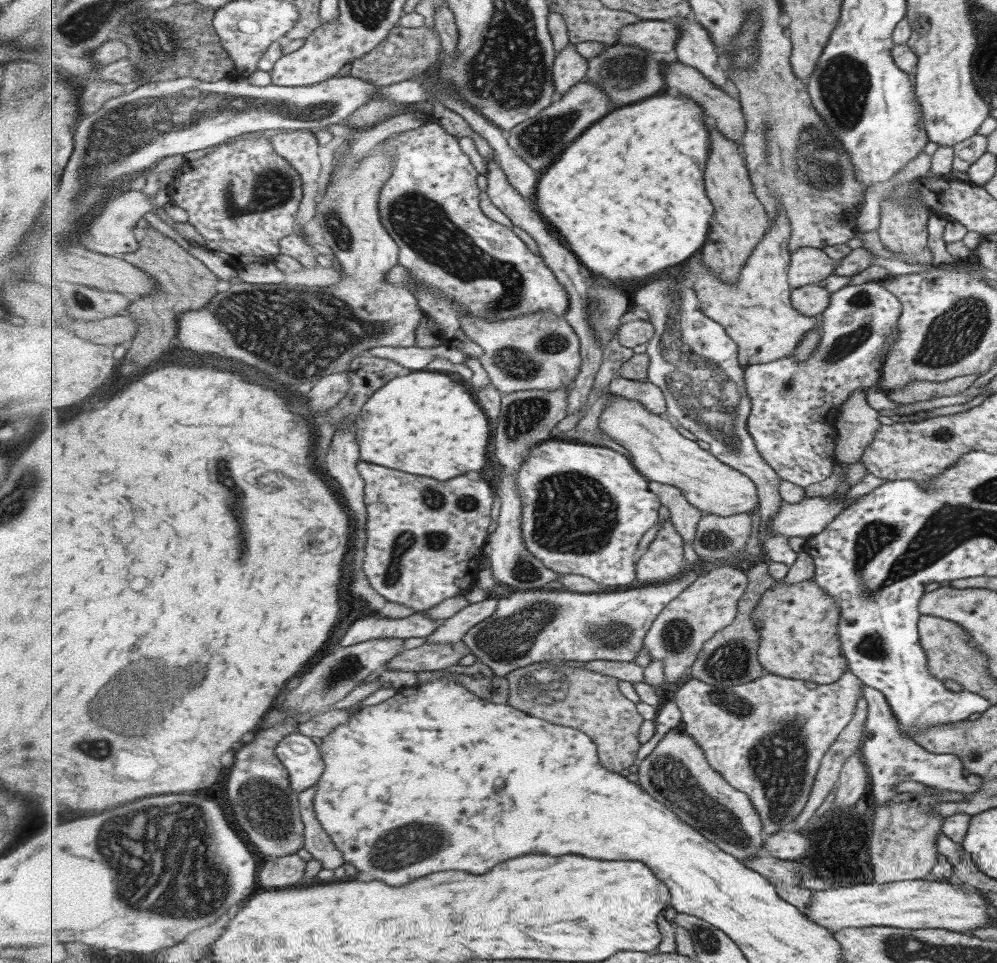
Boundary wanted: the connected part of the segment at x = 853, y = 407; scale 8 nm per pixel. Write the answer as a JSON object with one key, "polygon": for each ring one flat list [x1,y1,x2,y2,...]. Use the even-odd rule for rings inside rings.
{"polygon":[[875,387,857,389,856,392,853,392,852,396,849,396,848,400,846,400,844,404,840,406,839,412,836,414,834,424,837,430,836,457,840,470,844,470,844,468,856,464,856,462,860,460,861,453,864,451,867,444,870,444,871,438,873,438,873,434,875,434,875,428,880,426,879,421,877,421,877,418,879,418,879,411,869,407,869,405,865,403,865,396,867,396,867,392,874,389]]}

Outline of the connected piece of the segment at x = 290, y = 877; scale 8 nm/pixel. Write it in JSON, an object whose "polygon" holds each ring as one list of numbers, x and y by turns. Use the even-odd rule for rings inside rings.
{"polygon":[[297,854,284,857,266,858,265,863,258,870,258,877,264,889,289,887,305,877,307,861,303,861]]}

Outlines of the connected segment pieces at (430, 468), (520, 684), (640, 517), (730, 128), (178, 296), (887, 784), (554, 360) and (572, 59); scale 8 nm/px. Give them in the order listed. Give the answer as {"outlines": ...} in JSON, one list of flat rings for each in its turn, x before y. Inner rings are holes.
{"outlines":[[[412,371,379,388,357,415,360,460,437,480,487,466,491,422,471,392,439,371]],[[548,662,524,666,506,678,510,682,507,704,527,714,548,719,550,723,585,731,597,743,601,762,605,762,605,767,613,772,638,764,637,754,641,750,639,730,643,716,637,712,636,702,625,695,619,678,583,667]],[[553,438,531,449,528,460,525,460,525,464,521,465,521,472,517,473,516,484,518,485,516,486,516,492,520,495,523,502,523,518,525,520,523,520,521,530,524,531,524,544,545,566,560,574,583,575,605,586,618,589,626,589,637,584,637,560,642,553,637,550,639,548,639,540,645,536,645,532,649,532,649,530,657,526,660,520,661,505,663,504,660,502,659,496,650,490,649,479,637,469,635,462,630,457,603,446]],[[678,59,674,62,665,62,666,81,669,87,677,88,680,94,697,100,705,110,707,116,717,120,715,126,721,130,723,136,733,143,741,143,743,146,745,132,748,129,748,121,740,99,736,100,733,96,729,96,723,88,717,87,716,83,709,81,699,70,686,66]],[[150,224,145,230,145,237,140,247,133,253,125,253,122,258,135,266,141,267,145,273,155,277,158,292,149,296,132,297,129,309,126,311,139,321,139,332,129,345,128,353,121,360,121,364,133,364,137,372,149,370,149,362,163,360,167,354,173,352,177,346,179,334,179,318,185,312,205,308,219,294,217,284,219,278,197,258,194,258,181,244,173,238,164,236]],[[864,685,861,697,866,700,867,710,859,755,862,756,868,774,870,793,873,795,875,805,887,803,893,795,897,794,895,792,897,782,906,780,920,782,926,787,957,791,963,795,973,793,981,787,980,784,973,785,965,781,966,772,962,761,957,756,933,754,918,746,905,734,901,734,893,710,889,710,889,704,879,690]],[[465,312,461,321,465,333,483,347,483,356,479,361,497,389,512,393,531,389,555,391,563,387,569,390,575,388,584,360,580,335,565,314,544,312,489,322]],[[570,44,563,52,556,54,553,81,556,83,557,97,569,92,587,77,589,59,577,52,577,46]]]}

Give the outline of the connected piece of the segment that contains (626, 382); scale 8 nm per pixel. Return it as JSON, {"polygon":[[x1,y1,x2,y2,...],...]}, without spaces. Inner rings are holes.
{"polygon":[[616,376,611,379,607,387,610,392,619,394,621,398,641,402,647,410,651,410,655,414,665,415,668,412,663,389,657,384,653,384,648,378,645,381,639,381]]}

